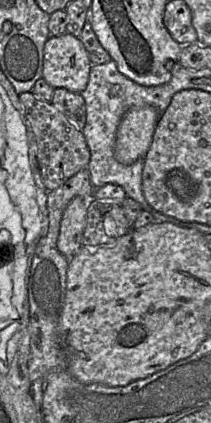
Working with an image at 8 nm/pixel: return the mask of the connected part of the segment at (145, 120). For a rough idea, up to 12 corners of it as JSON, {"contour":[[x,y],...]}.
{"contour":[[132,108],[117,130],[114,156],[124,165],[145,158],[161,114]]}

